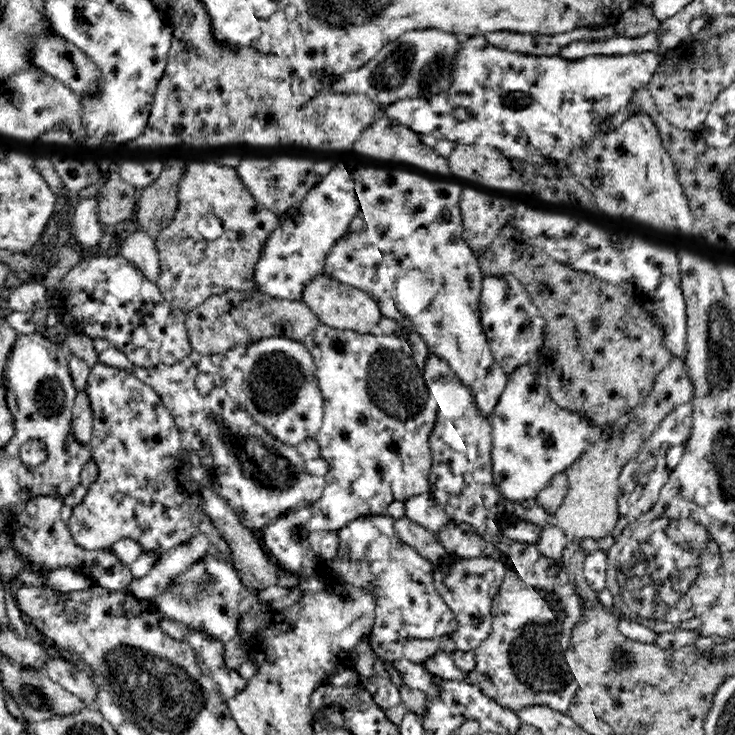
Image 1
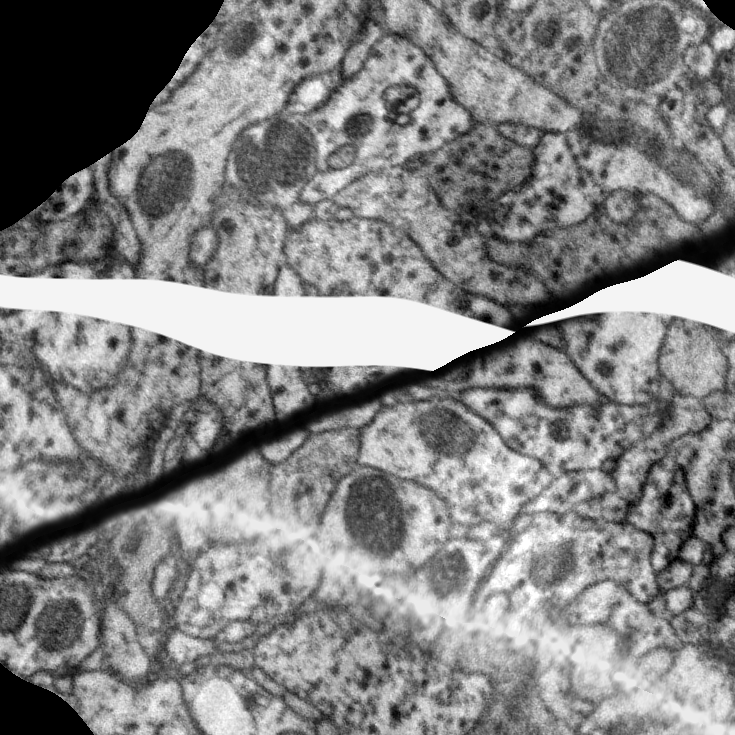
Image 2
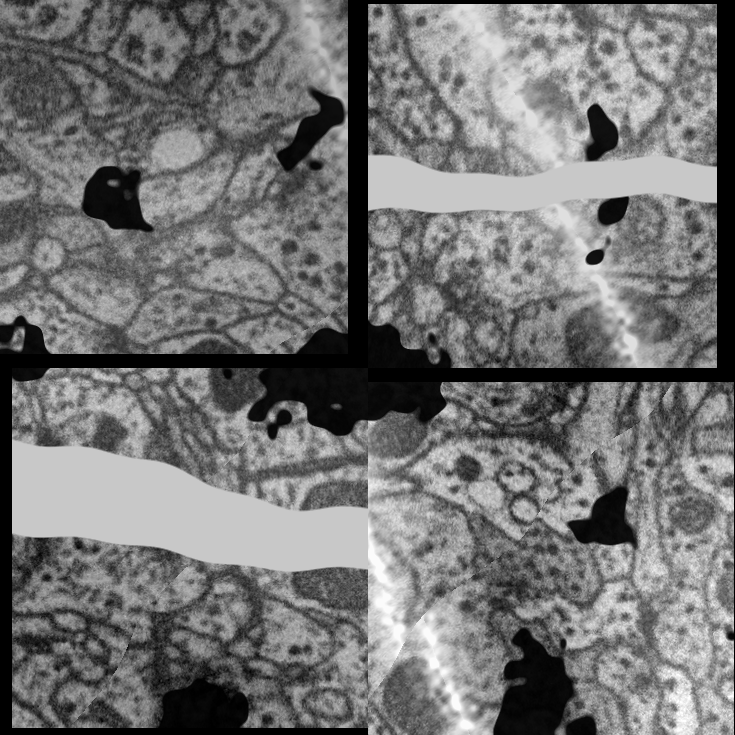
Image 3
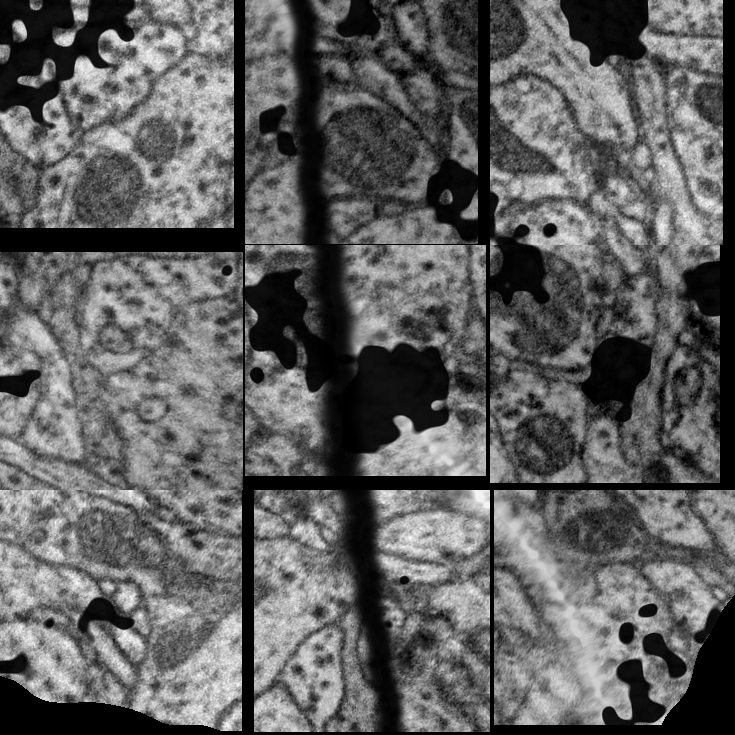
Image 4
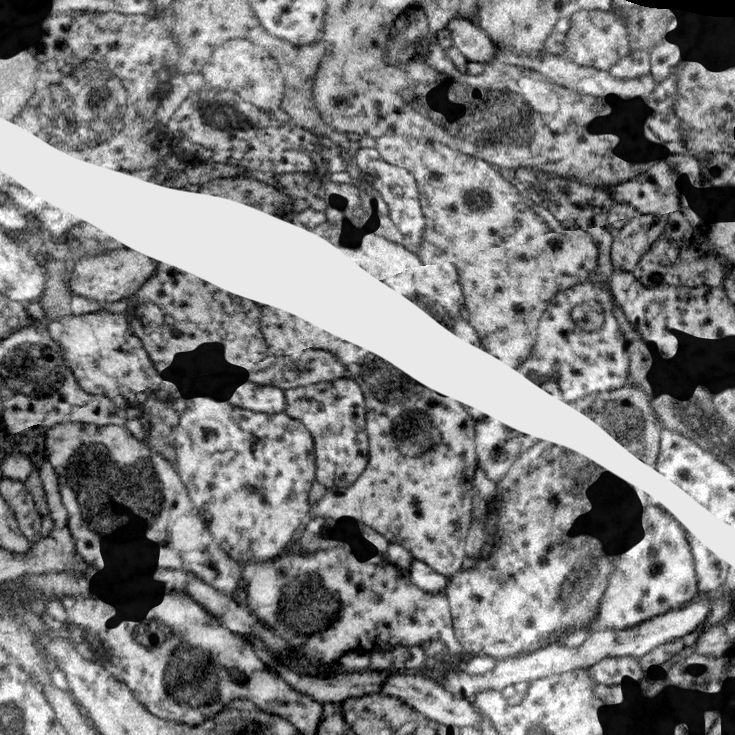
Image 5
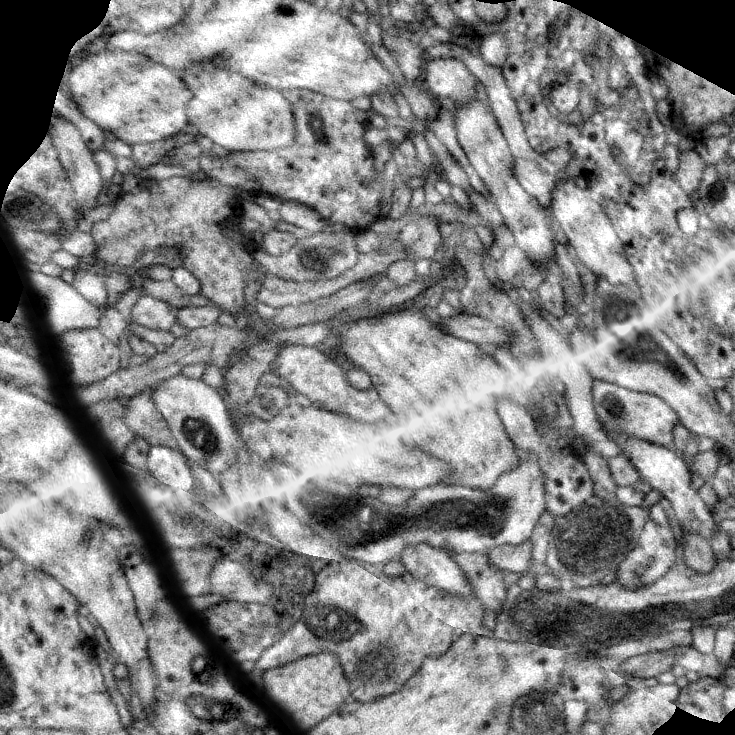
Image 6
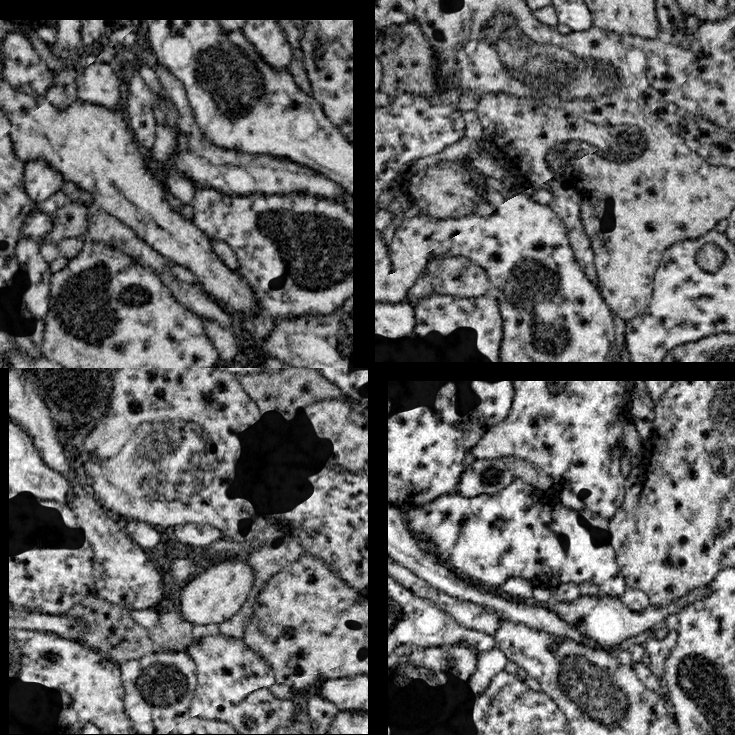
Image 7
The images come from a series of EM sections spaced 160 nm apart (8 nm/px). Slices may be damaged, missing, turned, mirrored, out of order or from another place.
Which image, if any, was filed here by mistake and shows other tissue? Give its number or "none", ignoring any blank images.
6

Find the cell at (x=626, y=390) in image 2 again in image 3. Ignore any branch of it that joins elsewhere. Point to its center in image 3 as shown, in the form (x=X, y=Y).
(x=547, y=42)

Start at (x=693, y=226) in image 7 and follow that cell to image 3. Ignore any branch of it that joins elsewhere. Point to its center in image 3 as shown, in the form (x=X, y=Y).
(x=438, y=538)

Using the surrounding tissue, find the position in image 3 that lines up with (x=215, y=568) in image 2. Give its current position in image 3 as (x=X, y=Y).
(x=42, y=296)

